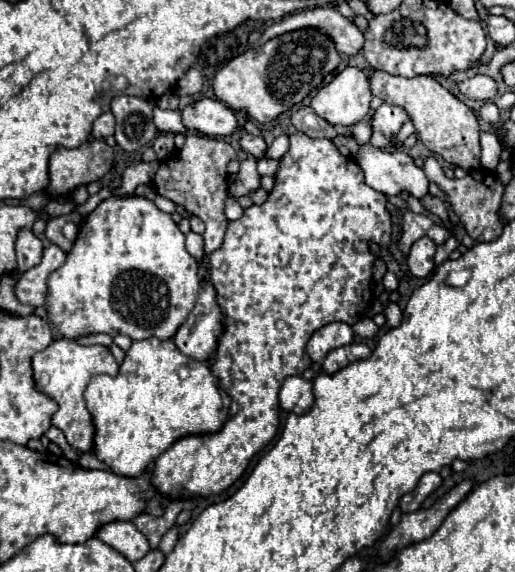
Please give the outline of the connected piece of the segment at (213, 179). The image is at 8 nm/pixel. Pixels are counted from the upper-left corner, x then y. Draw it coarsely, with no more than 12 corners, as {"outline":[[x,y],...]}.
{"outline":[[188,134],[154,176],[156,192],[206,224],[204,258],[222,246],[234,148]]}

